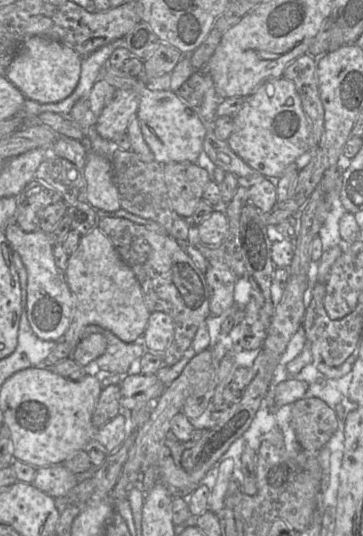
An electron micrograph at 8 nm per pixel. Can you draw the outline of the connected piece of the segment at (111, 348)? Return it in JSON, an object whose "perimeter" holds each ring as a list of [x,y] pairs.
{"perimeter":[[[94,324],[87,325],[83,329],[81,339],[92,333],[102,333],[107,339],[105,352],[93,361],[101,370],[110,373],[126,374],[135,359],[141,358],[145,353],[148,353],[144,345],[126,343],[111,331]]]}

